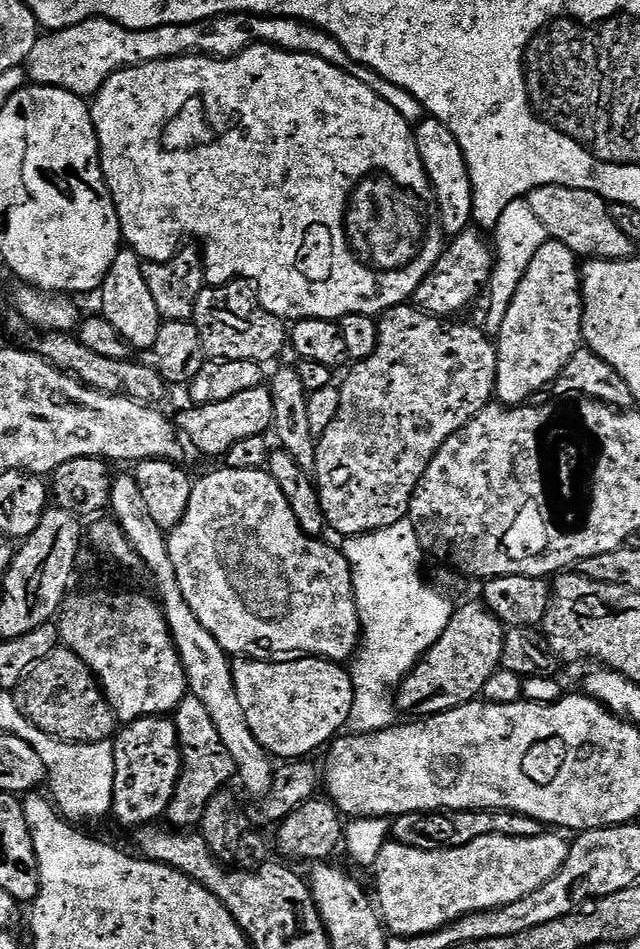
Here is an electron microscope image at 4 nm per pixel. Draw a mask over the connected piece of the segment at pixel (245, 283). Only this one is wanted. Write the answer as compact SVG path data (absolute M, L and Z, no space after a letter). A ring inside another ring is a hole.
M239 279L228 284L206 286L195 303L192 321L198 326L204 352L209 359L252 360L267 364L278 357L288 344L287 323L261 306L252 280Z

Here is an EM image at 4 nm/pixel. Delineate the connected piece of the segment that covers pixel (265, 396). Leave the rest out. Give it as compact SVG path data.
M261 386L254 390L242 390L242 394L234 394L234 398L226 402L188 406L178 419L178 428L191 447L193 444L198 451L220 458L236 442L265 435L273 427L274 418L275 404L271 387Z

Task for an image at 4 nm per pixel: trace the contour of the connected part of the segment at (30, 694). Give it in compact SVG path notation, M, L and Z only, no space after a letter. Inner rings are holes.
M56 647L48 657L33 665L14 695L18 710L31 724L60 740L98 744L111 741L118 731L116 712L104 696L99 680L69 648Z

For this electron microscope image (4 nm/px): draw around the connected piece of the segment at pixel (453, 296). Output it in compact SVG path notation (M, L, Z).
M470 226L462 234L451 237L447 241L444 253L430 270L430 274L418 286L414 297L415 307L430 316L441 318L455 317L455 312L463 310L467 304L481 299L482 293L487 289L492 278L492 265L494 263L494 248L491 243L484 241L485 233L479 227Z

